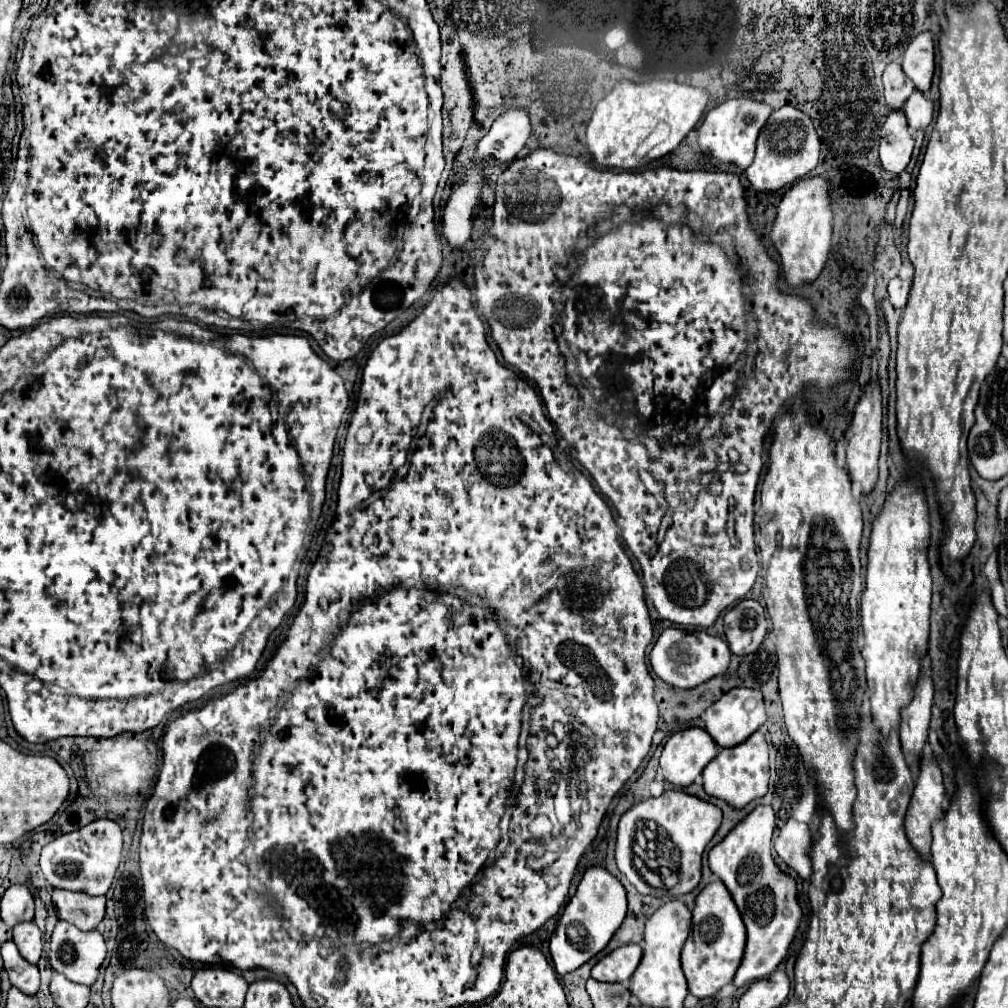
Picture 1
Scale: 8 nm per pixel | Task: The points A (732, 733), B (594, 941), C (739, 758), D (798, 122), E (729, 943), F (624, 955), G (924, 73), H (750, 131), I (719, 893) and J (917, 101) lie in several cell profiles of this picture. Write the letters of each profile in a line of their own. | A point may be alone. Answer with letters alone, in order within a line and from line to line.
A
B
C
D
E I
F
G
H
J

